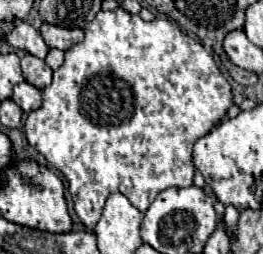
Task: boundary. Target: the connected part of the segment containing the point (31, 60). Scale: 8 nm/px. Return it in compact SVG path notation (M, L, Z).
M25 54L21 58L21 70L23 76L29 84L33 84L35 88L47 88L51 84L51 68L45 64L45 60L35 58L31 54Z

